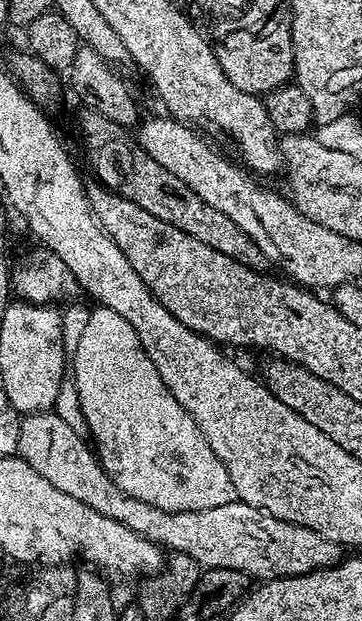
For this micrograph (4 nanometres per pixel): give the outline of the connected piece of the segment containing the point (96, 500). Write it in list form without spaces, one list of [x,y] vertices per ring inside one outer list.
[[[54,410],[32,412],[20,419],[17,429],[19,436],[18,455],[23,457],[41,478],[49,478],[57,490],[69,494],[69,498],[77,498],[77,502],[85,502],[97,514],[105,514],[105,518],[113,518],[113,522],[121,522],[121,526],[129,526],[138,536],[144,536],[147,540],[154,541],[171,552],[184,552],[189,558],[195,560],[196,565],[203,568],[228,568],[229,570],[241,570],[249,578],[256,576],[256,581],[266,582],[280,580],[286,576],[303,576],[307,572],[313,572],[316,568],[327,568],[330,564],[338,564],[344,559],[344,549],[337,542],[317,534],[317,530],[309,530],[305,526],[294,522],[278,520],[276,516],[270,516],[262,511],[242,502],[222,504],[209,510],[197,510],[196,512],[166,512],[157,506],[149,506],[149,502],[141,502],[137,498],[127,496],[111,480],[111,474],[104,470],[99,463],[92,445],[83,438],[73,434],[66,422],[57,416]]]

